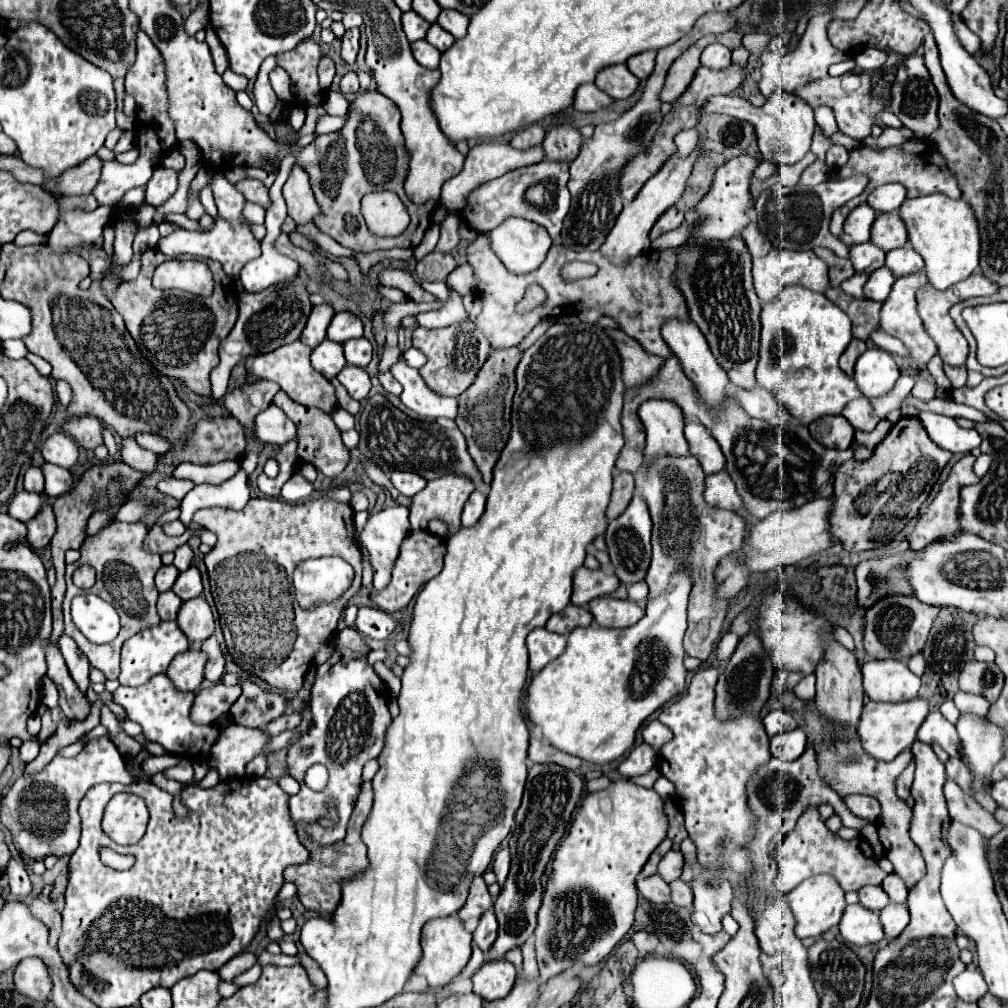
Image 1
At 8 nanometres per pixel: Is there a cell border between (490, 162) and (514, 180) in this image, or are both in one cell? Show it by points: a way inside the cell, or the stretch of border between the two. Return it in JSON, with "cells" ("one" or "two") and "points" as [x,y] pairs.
{"cells":"two","points":[[461,218],[461,212],[468,206],[468,197],[480,185],[492,181],[492,179],[497,179],[508,171],[515,171],[520,167],[543,162]]}

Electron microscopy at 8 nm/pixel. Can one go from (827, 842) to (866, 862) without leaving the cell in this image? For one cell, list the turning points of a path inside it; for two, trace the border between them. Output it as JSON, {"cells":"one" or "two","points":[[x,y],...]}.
{"cells":"one","points":[[847,858]]}

